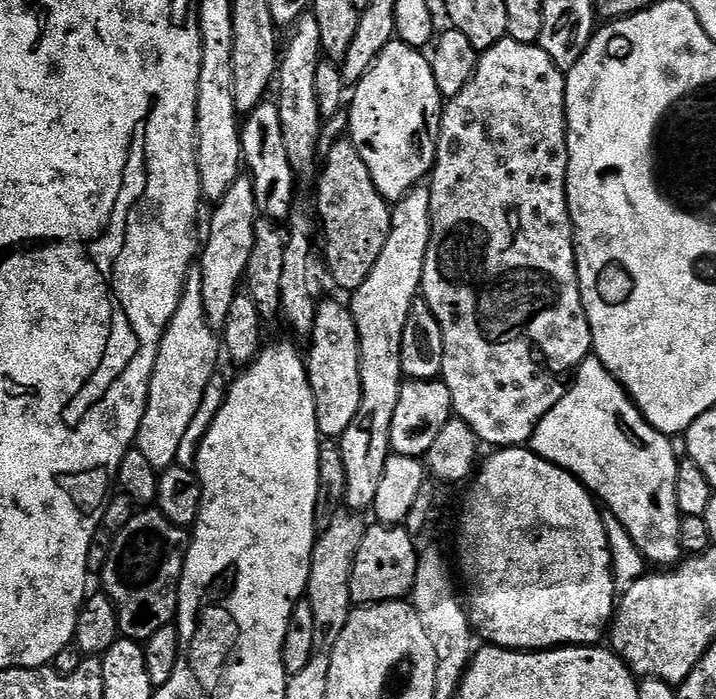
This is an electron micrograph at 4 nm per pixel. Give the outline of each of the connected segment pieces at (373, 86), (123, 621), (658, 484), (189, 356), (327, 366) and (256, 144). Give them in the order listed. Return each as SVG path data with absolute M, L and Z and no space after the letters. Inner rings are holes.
M391 40L372 69L351 89L347 112L347 135L385 200L400 200L431 173L436 163L436 139L440 137L442 97L438 82L434 82L431 59L421 49Z
M140 510L132 515L130 522L121 532L115 533L108 561L104 563L103 591L112 599L116 607L121 637L147 642L158 630L169 627L177 619L180 611L180 575L184 569L184 559L190 543L189 529L179 528L159 510Z
M596 355L587 356L571 380L558 406L538 422L531 451L575 476L607 511L615 514L645 561L653 560L656 566L675 565L682 553L676 497L678 455L672 449L673 441L648 423Z
M199 270L189 271L188 282L184 286L184 293L180 299L178 310L168 324L168 329L165 330L164 337L160 343L156 365L148 383L146 410L136 435L134 446L150 461L150 466L154 466L157 470L163 470L171 468L177 463L176 455L179 454L180 447L183 446L184 439L188 436L188 431L193 430L196 423L199 404L202 402L207 383L218 372L216 363L219 362L220 356L222 360L221 341L218 339L214 329L208 324L208 319L202 306L202 274Z
M336 300L319 301L314 318L314 326L310 333L312 345L306 348L306 363L310 386L314 390L314 402L318 414L318 430L321 437L339 438L344 431L354 422L358 414L358 406L362 406L362 374L360 373L360 339L358 326L352 317L351 307L347 303L339 304Z
M270 100L261 101L243 121L240 133L241 155L252 178L257 211L273 222L284 221L291 215L294 182L296 175L286 153L283 141L282 122L279 105Z

